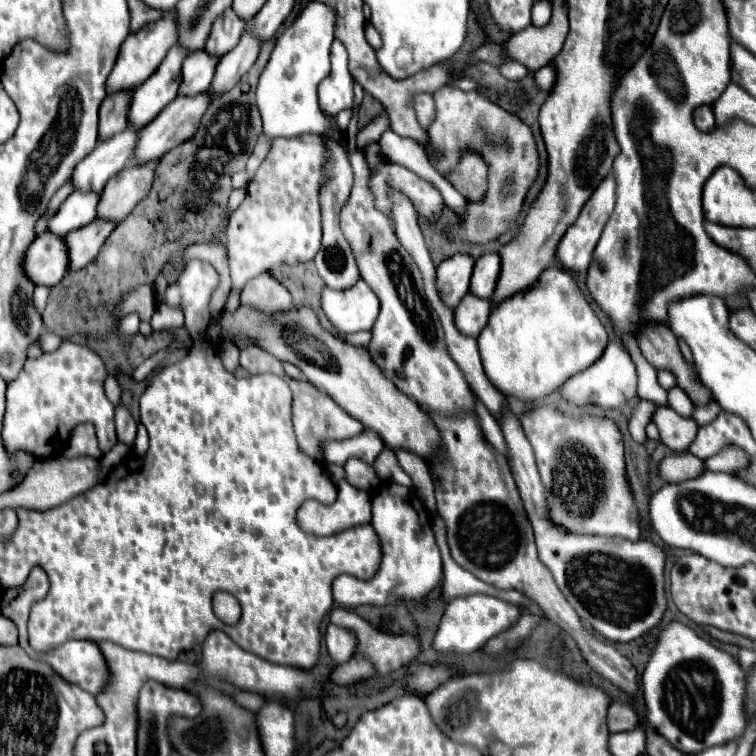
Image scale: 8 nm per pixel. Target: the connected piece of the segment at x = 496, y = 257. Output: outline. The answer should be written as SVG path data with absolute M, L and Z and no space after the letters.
M488 252L476 260L470 292L480 298L492 298L500 276L500 254Z

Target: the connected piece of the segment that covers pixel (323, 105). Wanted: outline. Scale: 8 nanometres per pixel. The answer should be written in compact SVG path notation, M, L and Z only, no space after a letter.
M334 40L330 52L332 70L318 84L318 104L324 116L336 116L340 110L352 106L352 76L348 72L348 54L340 40Z

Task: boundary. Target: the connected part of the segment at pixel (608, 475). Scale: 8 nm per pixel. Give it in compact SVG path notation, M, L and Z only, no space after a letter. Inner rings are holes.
M538 406L520 416L546 488L550 520L568 532L638 540L638 506L626 474L624 442L608 418L572 418L554 406Z

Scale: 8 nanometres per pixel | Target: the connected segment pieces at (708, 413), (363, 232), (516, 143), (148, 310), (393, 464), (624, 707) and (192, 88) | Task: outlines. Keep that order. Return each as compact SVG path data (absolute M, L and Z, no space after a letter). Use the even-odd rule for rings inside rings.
M708 402L708 404L698 404L698 406L694 406L694 414L692 414L692 418L694 418L694 422L698 424L698 426L702 426L702 424L708 424L710 420L714 420L714 416L718 416L722 412L722 408L718 406L718 402Z
M352 150L350 164L356 182L348 204L342 208L340 226L352 246L360 276L380 298L380 316L374 322L368 352L372 360L382 368L382 372L416 402L428 404L440 414L452 414L462 410L474 412L474 394L464 380L460 368L446 352L444 330L440 326L438 314L430 308L426 300L418 266L394 236L388 218L374 208L374 198L368 190L370 168L364 160L364 154L360 150Z
M444 86L436 90L432 96L436 106L434 124L430 124L428 128L430 142L436 150L430 156L432 166L440 174L448 174L454 168L454 164L458 164L462 152L468 148L478 148L486 164L490 166L490 186L486 198L482 202L468 204L468 212L462 218L460 226L454 228L454 236L474 244L496 240L500 234L512 228L514 220L518 218L526 190L538 174L538 152L532 132L520 118L504 112L492 102L486 102L482 96L478 96L478 92L462 92L458 88ZM504 140L510 142L510 148L504 148Z
M142 284L134 292L128 292L122 298L120 308L118 308L118 314L120 316L126 316L130 312L138 312L140 314L140 320L150 322L154 310L156 310L156 300L154 300L152 286L150 284Z
M388 448L378 456L378 460L374 462L374 468L376 468L376 472L378 472L384 480L392 480L392 482L398 482L398 484L408 486L408 488L414 486L414 484L410 482L410 476L398 466L396 456L394 456L392 450L388 450Z
M612 702L608 710L608 728L612 734L632 730L640 722L638 710L628 702Z
M206 50L194 52L182 64L182 86L180 96L194 96L206 92L210 88L210 80L214 78L214 68L218 66L220 56L210 56Z

